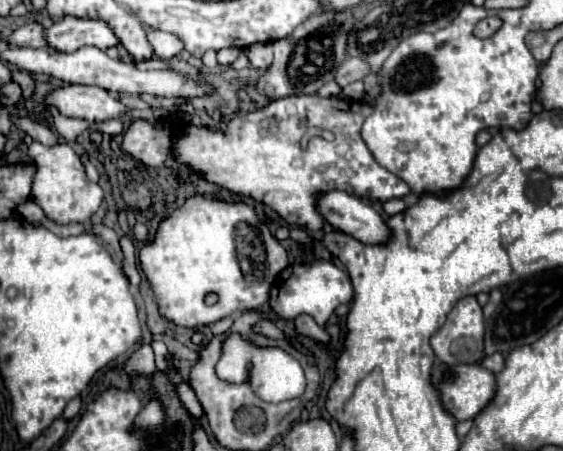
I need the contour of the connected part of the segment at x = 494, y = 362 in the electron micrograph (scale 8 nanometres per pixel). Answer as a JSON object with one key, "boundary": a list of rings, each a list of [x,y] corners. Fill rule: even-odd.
{"boundary":[[[494,353],[494,355],[484,357],[480,365],[482,365],[484,369],[492,371],[492,373],[498,373],[498,371],[502,371],[502,367],[504,367],[504,357],[502,357],[502,353]]]}

